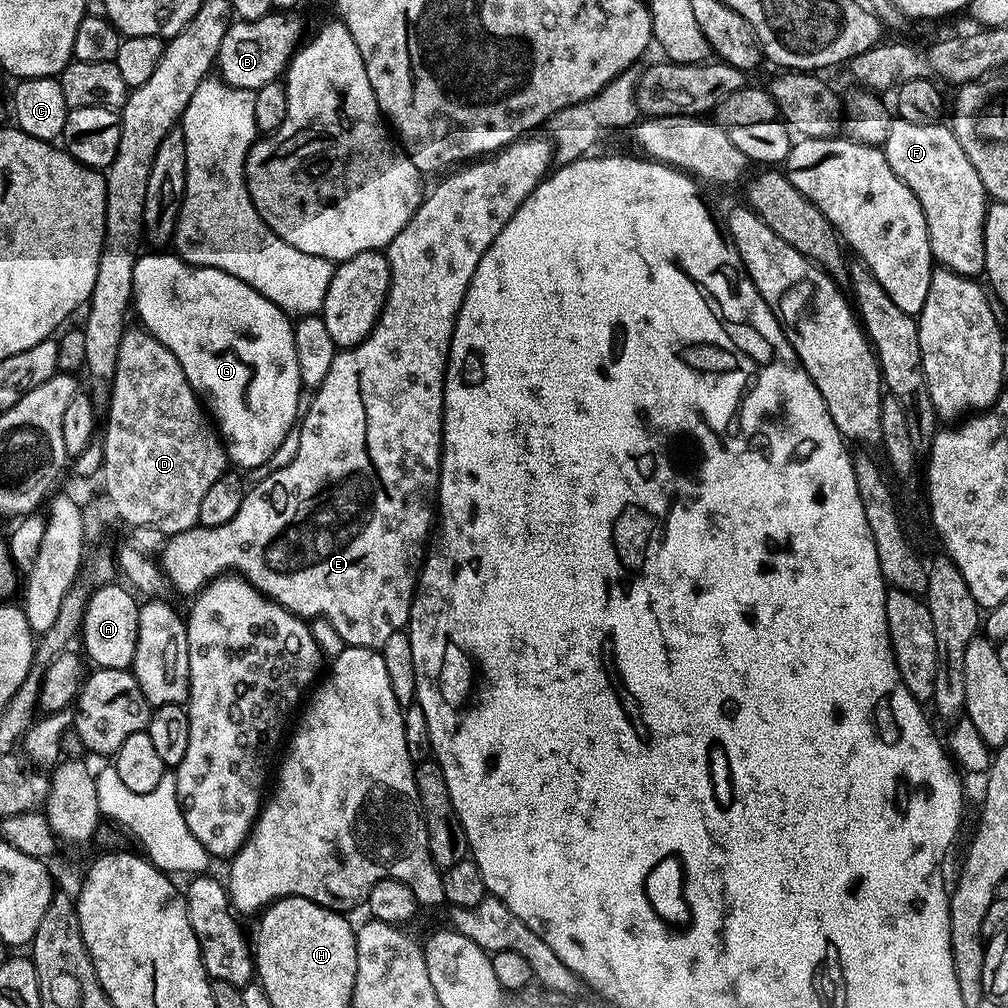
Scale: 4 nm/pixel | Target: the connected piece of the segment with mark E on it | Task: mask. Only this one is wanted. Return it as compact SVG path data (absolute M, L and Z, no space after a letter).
M469 163L467 166L457 167L445 175L440 185L436 189L429 191L421 200L420 205L416 207L416 212L410 218L410 222L406 222L406 226L398 233L392 240L391 244L386 249L388 257L388 265L392 271L392 281L388 287L388 297L384 303L384 311L380 313L380 319L376 321L376 325L372 327L372 332L363 340L361 344L357 344L355 348L337 351L334 357L330 370L327 371L325 380L315 389L314 395L311 397L311 404L307 411L303 413L302 419L299 421L298 427L300 429L300 437L298 438L298 454L294 454L294 458L286 466L282 466L282 470L274 470L274 474L270 474L270 478L266 478L262 482L252 484L251 487L245 491L244 501L242 506L238 506L238 514L234 514L234 518L230 518L230 522L226 522L222 526L214 526L213 528L205 528L197 526L195 528L188 528L184 532L177 532L169 535L168 540L164 544L164 549L161 550L160 556L158 555L158 563L160 571L164 573L164 579L169 585L172 584L181 592L182 595L191 597L193 594L206 587L211 580L216 579L217 576L225 574L235 574L244 577L249 584L258 589L261 594L267 596L276 604L282 605L285 610L292 612L301 618L309 618L308 616L321 616L338 635L344 639L345 645L354 648L374 648L377 650L383 649L386 638L390 638L390 634L401 631L408 623L408 615L410 614L410 606L412 605L412 595L416 593L416 581L420 579L420 569L423 565L426 555L426 545L429 543L428 531L433 531L434 528L434 509L438 504L438 489L440 487L440 448L444 445L444 371L448 369L448 351L452 345L452 328L456 325L456 315L464 301L466 290L470 286L470 282L474 278L474 270L478 270L478 262L482 262L482 254L486 254L486 250L494 242L496 232L490 230L484 232L488 228L486 221L486 213L480 209L480 168L476 167L475 163Z

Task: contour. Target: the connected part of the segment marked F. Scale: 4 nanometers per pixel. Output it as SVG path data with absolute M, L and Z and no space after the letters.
M893 119L882 151L890 170L898 174L922 206L933 261L959 276L979 277L986 258L984 219L990 197L982 186L982 178L978 178L978 170L974 170L970 158L966 158L966 150L958 146L958 138L951 127L943 123L918 126L914 122Z

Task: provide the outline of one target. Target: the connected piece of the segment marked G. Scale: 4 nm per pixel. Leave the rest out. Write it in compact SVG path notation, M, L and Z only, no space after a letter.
M171 255L152 256L149 260L144 260L144 258L137 259L134 266L134 278L132 279L134 312L140 315L141 321L139 320L139 323L144 331L149 332L162 346L166 346L166 350L170 350L170 354L174 354L174 358L178 358L178 362L182 366L182 374L186 374L191 388L201 397L208 396L209 405L207 404L207 407L210 409L210 412L210 407L212 407L213 413L211 412L211 415L214 417L214 420L214 415L216 415L217 421L215 420L215 423L218 425L219 435L226 438L226 455L229 461L240 470L262 466L262 462L266 462L266 458L270 458L270 454L274 454L274 450L278 450L278 446L282 446L282 438L286 438L288 429L297 423L297 413L300 412L298 402L302 395L302 385L299 378L298 358L294 356L295 330L293 321L290 319L289 313L283 312L278 305L270 302L270 298L258 294L258 290L246 286L246 282L242 282L238 278L234 278L217 268L197 268L184 263L179 255Z

